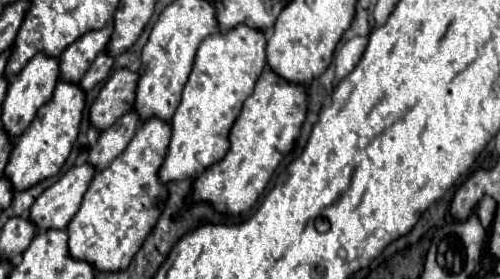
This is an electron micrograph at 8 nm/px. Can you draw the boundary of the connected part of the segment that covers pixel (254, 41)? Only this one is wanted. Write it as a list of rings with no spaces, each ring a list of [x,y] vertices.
[[[237,25],[235,29],[231,29],[225,35],[213,33],[207,39],[201,41],[197,55],[195,55],[193,69],[189,73],[185,87],[183,87],[181,103],[179,103],[175,115],[173,115],[173,121],[171,121],[171,143],[169,143],[165,161],[159,169],[161,183],[193,179],[193,177],[201,175],[207,167],[211,167],[213,163],[217,163],[225,157],[225,153],[229,151],[229,139],[227,139],[229,129],[235,123],[237,115],[241,113],[243,101],[253,93],[255,81],[265,67],[265,45],[267,45],[265,33],[251,29],[247,25]]]

